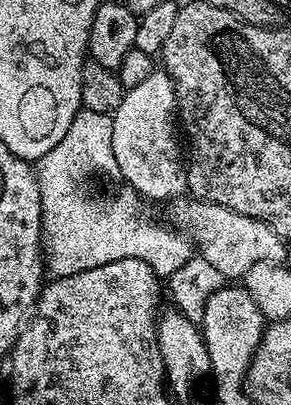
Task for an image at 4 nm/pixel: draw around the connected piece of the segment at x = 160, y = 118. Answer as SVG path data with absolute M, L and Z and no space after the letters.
M156 70L137 86L126 89L121 106L117 106L111 121L113 158L118 175L123 175L127 183L124 185L130 191L138 192L147 202L182 197L187 192L187 169L184 157L179 157L181 140L177 135L175 87L169 74Z

